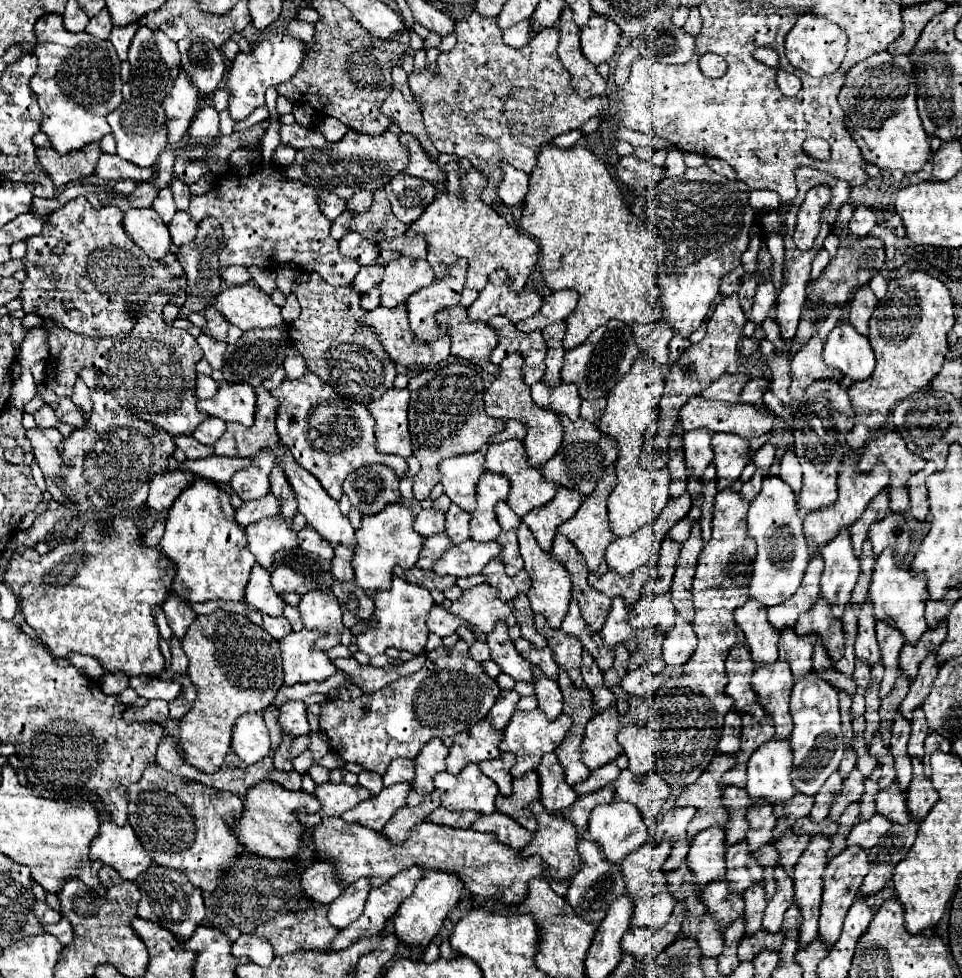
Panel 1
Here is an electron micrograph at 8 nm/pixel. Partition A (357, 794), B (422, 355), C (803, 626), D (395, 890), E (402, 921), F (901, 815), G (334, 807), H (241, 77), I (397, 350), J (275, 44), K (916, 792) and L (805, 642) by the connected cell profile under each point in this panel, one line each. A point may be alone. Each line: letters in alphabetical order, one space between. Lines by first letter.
A G
B I
C
D
E
F
H J
K
L

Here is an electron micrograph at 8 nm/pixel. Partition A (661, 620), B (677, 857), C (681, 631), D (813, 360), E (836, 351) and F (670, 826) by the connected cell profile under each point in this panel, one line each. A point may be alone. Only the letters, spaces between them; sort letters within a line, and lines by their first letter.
A
B F
C
D
E

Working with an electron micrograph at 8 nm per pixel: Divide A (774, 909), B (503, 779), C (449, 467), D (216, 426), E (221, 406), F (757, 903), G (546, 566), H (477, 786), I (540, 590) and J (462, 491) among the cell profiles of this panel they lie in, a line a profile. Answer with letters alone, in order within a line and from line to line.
A
B
C J
D
E
F
G I
H

